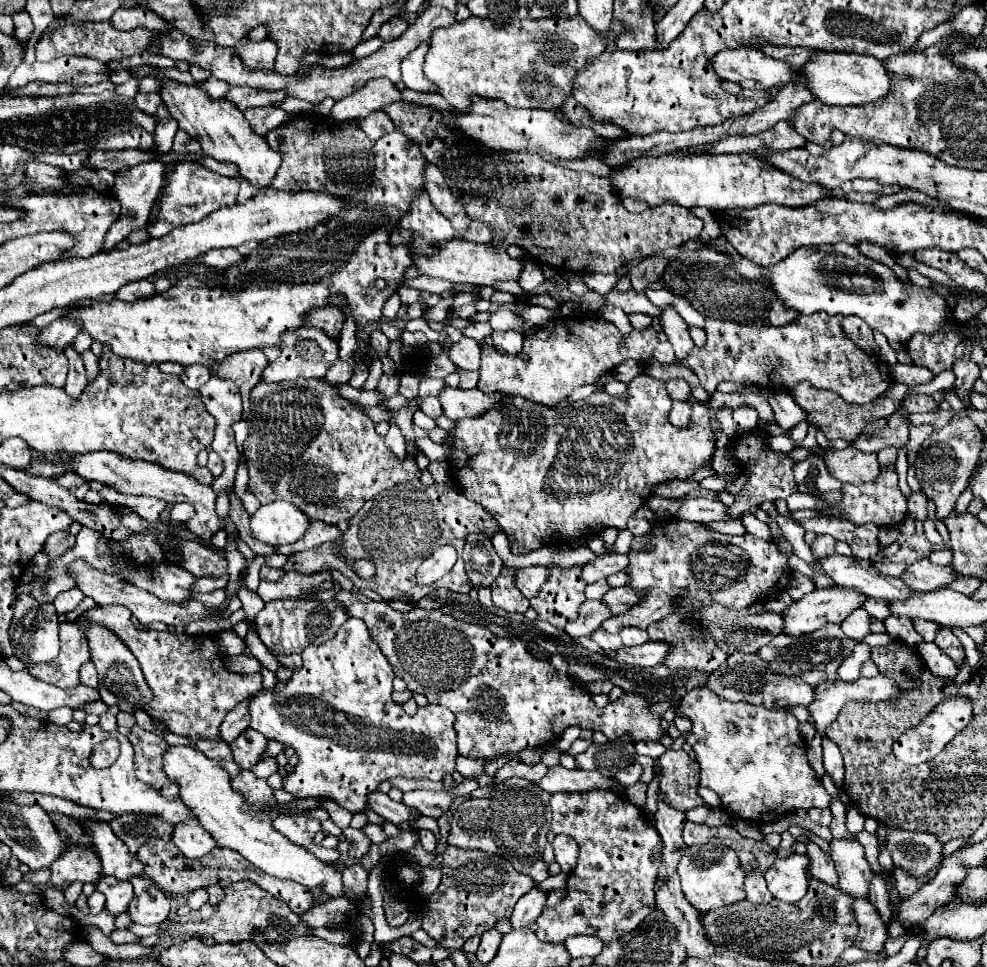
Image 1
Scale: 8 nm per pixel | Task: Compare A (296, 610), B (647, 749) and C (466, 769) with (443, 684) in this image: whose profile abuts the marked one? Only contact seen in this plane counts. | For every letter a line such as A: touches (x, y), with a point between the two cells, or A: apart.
A: touches (343, 605)
B: touches (647, 740)
C: touches (469, 757)

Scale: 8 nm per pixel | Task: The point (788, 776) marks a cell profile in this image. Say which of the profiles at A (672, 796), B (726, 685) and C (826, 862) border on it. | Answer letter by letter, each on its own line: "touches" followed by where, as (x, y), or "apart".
A: touches (700, 770)
B: touches (741, 701)
C: apart

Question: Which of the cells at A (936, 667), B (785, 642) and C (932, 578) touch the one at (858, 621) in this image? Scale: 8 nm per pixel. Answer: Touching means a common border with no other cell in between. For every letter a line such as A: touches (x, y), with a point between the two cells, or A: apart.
A: apart
B: touches (847, 634)
C: apart

